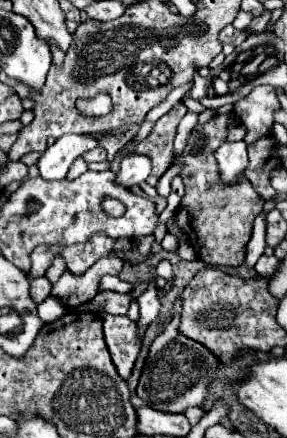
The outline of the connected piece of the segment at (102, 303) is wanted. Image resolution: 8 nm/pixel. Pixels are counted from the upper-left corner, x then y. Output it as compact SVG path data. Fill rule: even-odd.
M100 291L96 295L96 299L92 299L90 303L86 303L82 307L92 309L92 311L96 311L98 307L104 307L110 315L126 315L132 301L134 301L132 295L122 295L116 291Z

